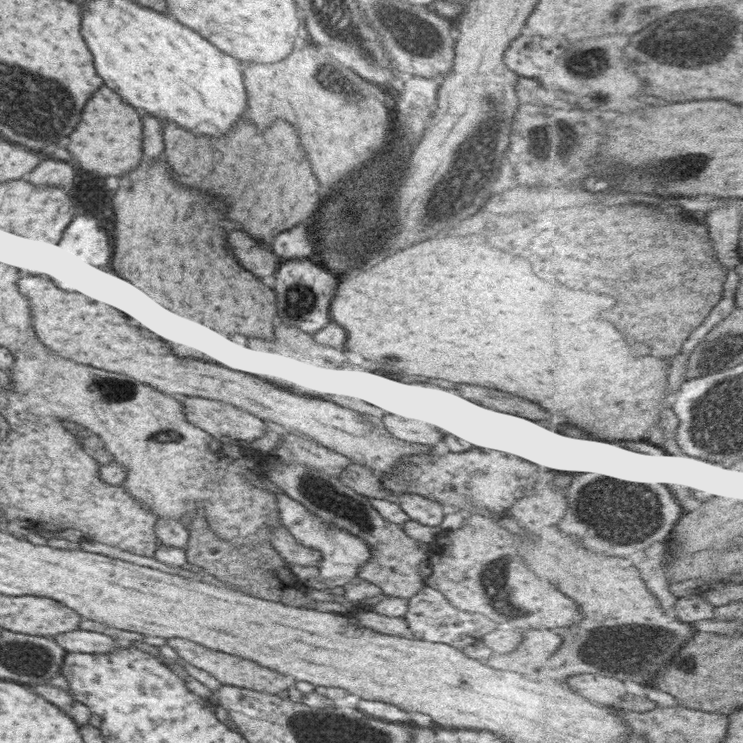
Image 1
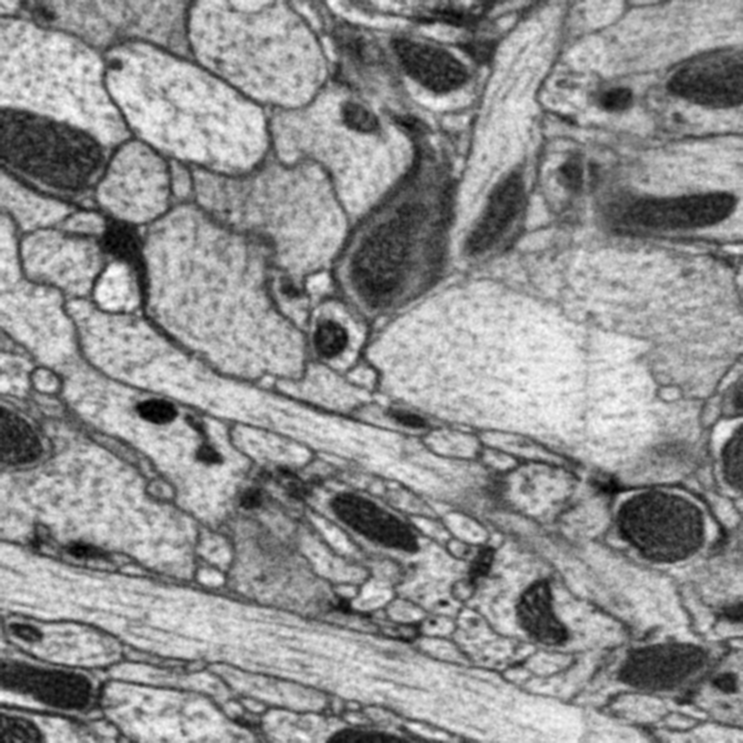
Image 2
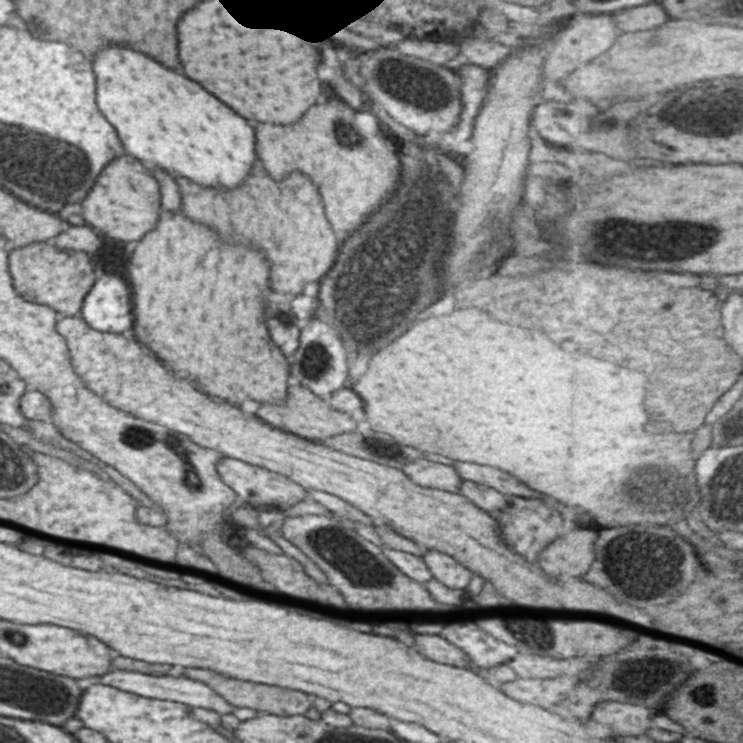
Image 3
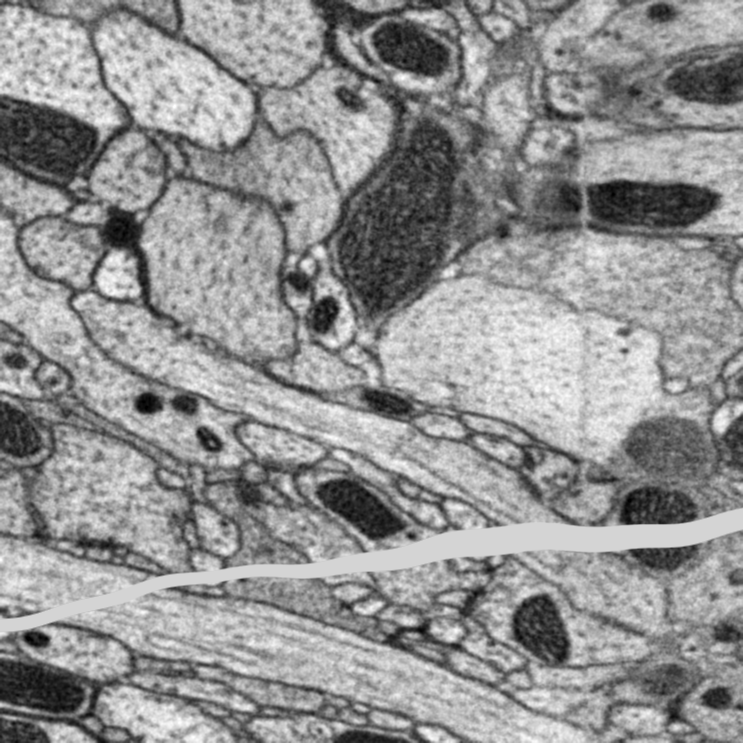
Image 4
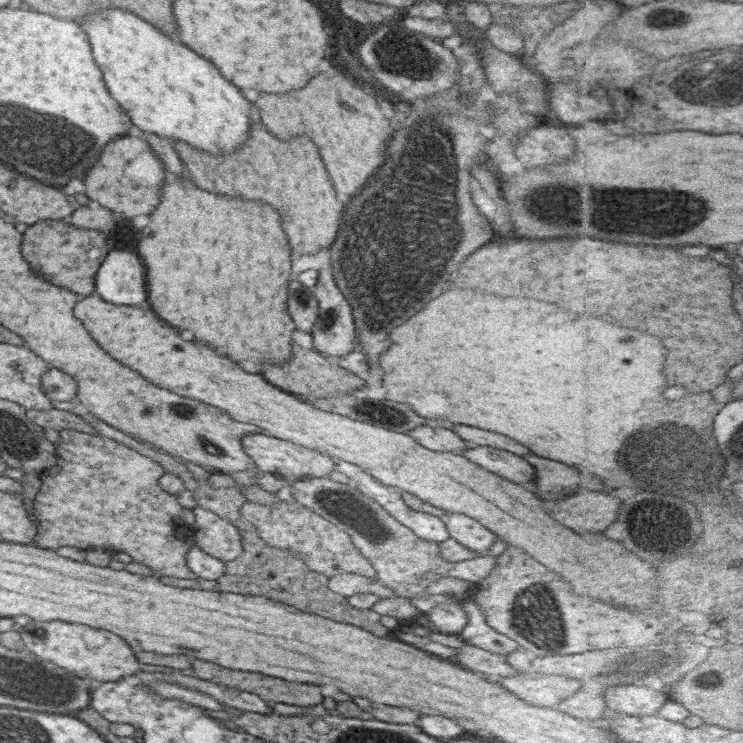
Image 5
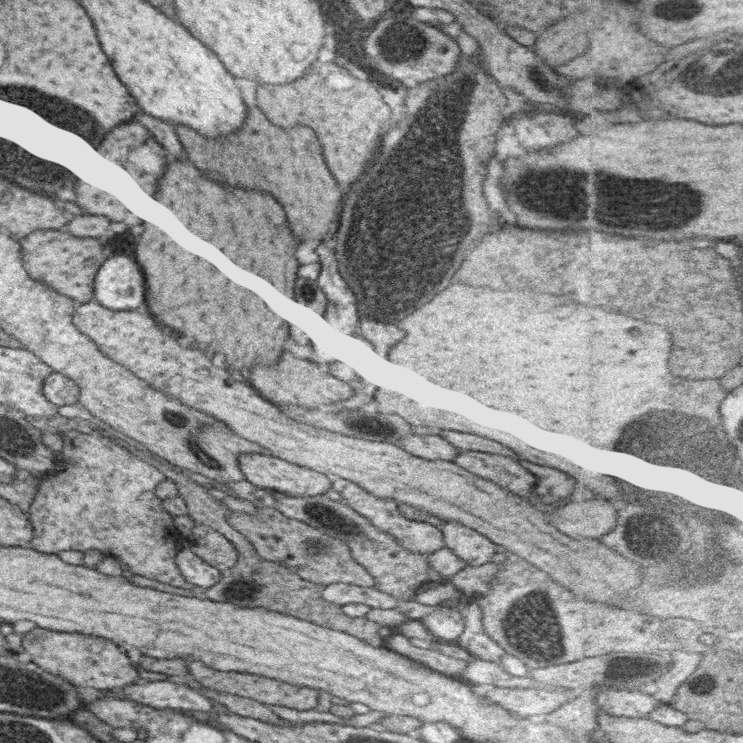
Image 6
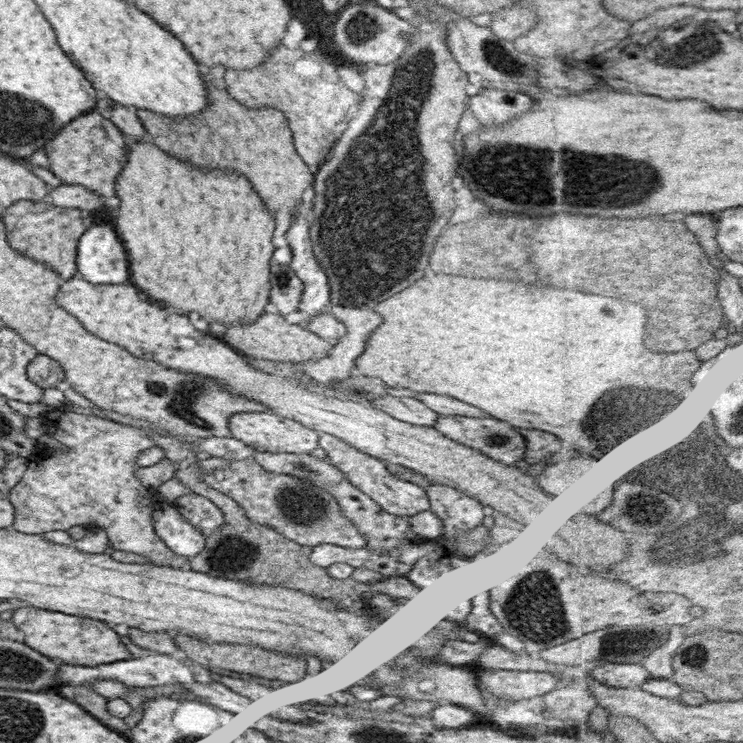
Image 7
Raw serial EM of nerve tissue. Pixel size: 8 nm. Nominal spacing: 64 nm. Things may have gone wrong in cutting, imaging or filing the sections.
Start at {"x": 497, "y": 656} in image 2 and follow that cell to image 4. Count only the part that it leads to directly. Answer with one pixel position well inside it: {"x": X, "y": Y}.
{"x": 477, "y": 643}

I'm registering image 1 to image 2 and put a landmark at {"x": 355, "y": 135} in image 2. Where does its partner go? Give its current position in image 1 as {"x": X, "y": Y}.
{"x": 325, "y": 90}

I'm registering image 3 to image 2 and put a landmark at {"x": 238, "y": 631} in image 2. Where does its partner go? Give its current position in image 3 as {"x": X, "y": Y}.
{"x": 223, "y": 634}

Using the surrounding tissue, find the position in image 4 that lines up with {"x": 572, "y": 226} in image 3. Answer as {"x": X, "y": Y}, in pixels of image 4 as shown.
{"x": 581, "y": 191}

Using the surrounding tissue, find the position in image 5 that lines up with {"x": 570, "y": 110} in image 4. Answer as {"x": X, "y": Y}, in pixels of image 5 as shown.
{"x": 571, "y": 116}

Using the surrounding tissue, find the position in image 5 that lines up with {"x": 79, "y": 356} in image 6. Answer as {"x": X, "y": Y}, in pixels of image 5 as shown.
{"x": 82, "y": 351}

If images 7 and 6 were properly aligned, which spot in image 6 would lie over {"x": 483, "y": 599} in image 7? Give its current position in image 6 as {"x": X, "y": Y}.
{"x": 480, "y": 617}

